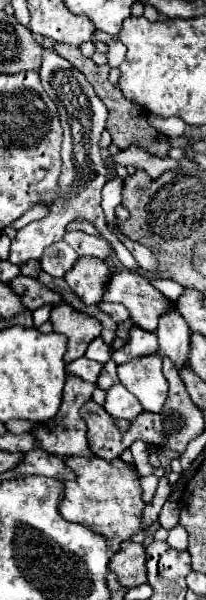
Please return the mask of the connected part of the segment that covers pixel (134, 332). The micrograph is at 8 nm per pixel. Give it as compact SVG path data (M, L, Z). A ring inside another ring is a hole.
M133 325L129 329L129 339L125 341L125 345L121 349L111 353L111 359L119 365L119 363L127 363L131 359L143 357L143 355L151 355L157 349L159 349L159 345L157 345L155 333L149 333L137 325Z

